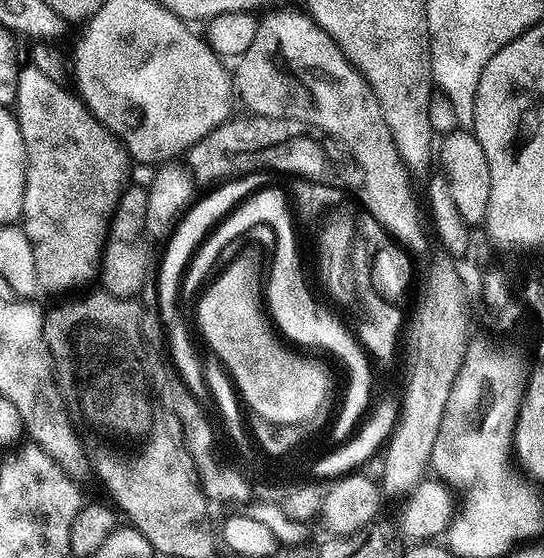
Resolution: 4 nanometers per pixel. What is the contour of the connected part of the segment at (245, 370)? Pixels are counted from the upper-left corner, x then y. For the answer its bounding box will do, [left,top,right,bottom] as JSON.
[197,246,329,421]

